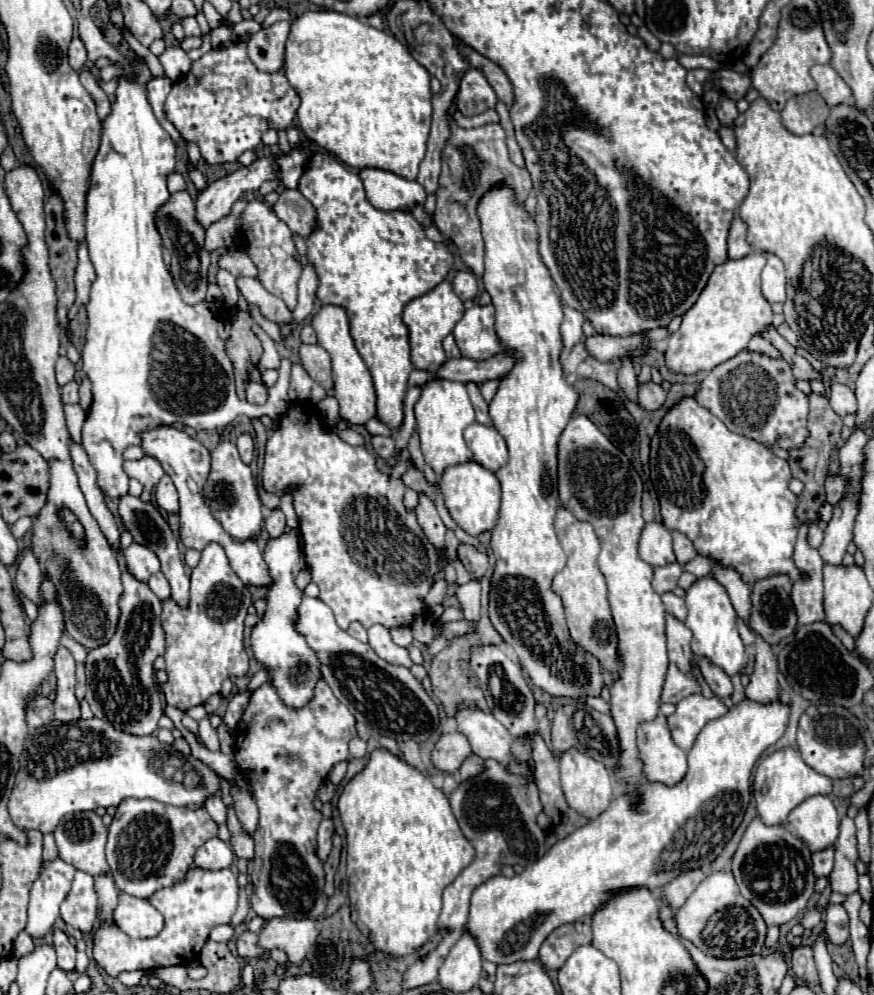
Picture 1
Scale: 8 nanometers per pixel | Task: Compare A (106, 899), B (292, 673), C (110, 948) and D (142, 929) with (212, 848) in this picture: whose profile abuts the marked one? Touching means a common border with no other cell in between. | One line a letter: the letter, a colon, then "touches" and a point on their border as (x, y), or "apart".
A: apart
B: apart
C: touches (212, 869)
D: apart

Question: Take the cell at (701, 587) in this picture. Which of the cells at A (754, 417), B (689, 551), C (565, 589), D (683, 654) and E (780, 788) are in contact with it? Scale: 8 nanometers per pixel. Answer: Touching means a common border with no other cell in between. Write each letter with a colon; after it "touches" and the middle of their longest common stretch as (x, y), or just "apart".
A: apart
B: apart
C: apart
D: touches (691, 636)
E: apart

